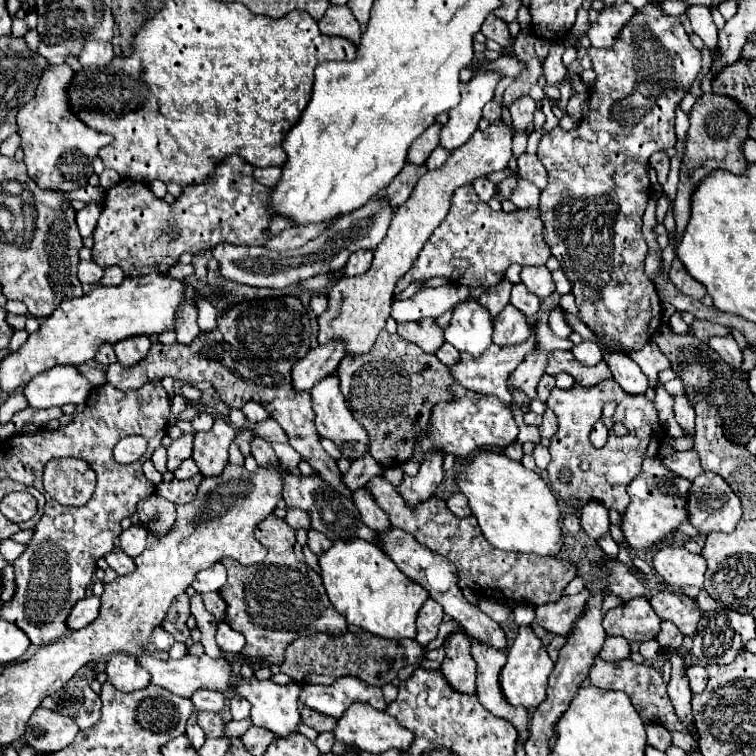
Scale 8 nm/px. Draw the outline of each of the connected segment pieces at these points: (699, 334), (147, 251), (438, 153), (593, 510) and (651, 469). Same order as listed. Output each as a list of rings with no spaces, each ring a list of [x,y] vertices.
[[[695,319],[695,323],[691,325],[691,331],[701,341],[709,341],[711,335],[727,335],[727,333],[731,333],[723,325],[717,325],[717,323],[711,323],[711,321],[701,321],[701,319]]]
[[[231,155],[231,159],[223,159],[219,167],[215,167],[215,175],[207,179],[207,183],[185,187],[183,195],[177,197],[171,205],[163,199],[155,197],[149,185],[133,181],[133,179],[121,179],[115,187],[111,187],[105,193],[103,199],[103,211],[99,217],[99,223],[93,231],[93,261],[101,267],[117,265],[123,269],[127,277],[139,277],[145,273],[169,273],[173,265],[179,263],[179,257],[183,253],[197,253],[201,249],[211,249],[217,243],[233,243],[233,245],[263,245],[269,237],[263,233],[265,227],[273,219],[273,211],[267,211],[267,201],[271,195],[269,187],[261,187],[253,175],[253,167],[239,159],[239,155]]]
[[[438,146],[427,159],[425,166],[428,170],[440,168],[449,158],[449,155],[451,155],[451,152],[443,149],[441,146]]]
[[[591,501],[591,503],[587,503],[585,507],[581,507],[579,517],[581,517],[581,527],[583,527],[583,531],[585,531],[591,539],[599,539],[603,533],[609,531],[607,507],[603,507],[603,503],[599,503],[599,501]]]
[[[659,457],[643,461],[641,473],[627,487],[631,503],[625,509],[625,513],[621,515],[621,531],[627,539],[627,543],[631,545],[631,549],[645,549],[649,545],[659,543],[665,535],[675,531],[679,523],[683,523],[687,519],[685,501],[687,501],[689,487],[691,487],[691,481],[667,471],[661,465]]]

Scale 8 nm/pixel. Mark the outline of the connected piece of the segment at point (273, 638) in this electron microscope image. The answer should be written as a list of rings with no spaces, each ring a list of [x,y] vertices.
[[[269,515],[257,525],[255,537],[267,547],[267,557],[253,567],[243,567],[235,559],[221,559],[227,567],[227,583],[221,589],[221,597],[227,603],[225,621],[243,637],[247,645],[243,655],[249,657],[253,671],[261,667],[273,667],[283,663],[283,651],[303,635],[311,633],[343,633],[347,631],[347,619],[331,607],[319,573],[315,573],[303,557],[301,545],[295,539],[295,529],[277,515]]]

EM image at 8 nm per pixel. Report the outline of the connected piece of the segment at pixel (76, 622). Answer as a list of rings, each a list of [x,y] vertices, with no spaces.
[[[89,595],[89,597],[81,599],[71,609],[71,615],[67,617],[67,627],[71,627],[71,631],[83,629],[85,625],[89,625],[99,615],[99,607],[101,607],[101,601],[95,595]]]

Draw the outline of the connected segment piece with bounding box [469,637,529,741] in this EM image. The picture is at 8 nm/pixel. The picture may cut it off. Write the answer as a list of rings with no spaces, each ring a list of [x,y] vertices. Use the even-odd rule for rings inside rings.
[[[469,637],[469,641],[471,641],[471,655],[477,663],[477,699],[479,699],[479,703],[483,707],[487,707],[487,711],[491,711],[495,717],[503,717],[509,723],[513,723],[517,727],[519,735],[523,737],[523,741],[527,741],[529,711],[525,707],[511,707],[499,691],[499,671],[503,669],[507,655],[479,639]]]

